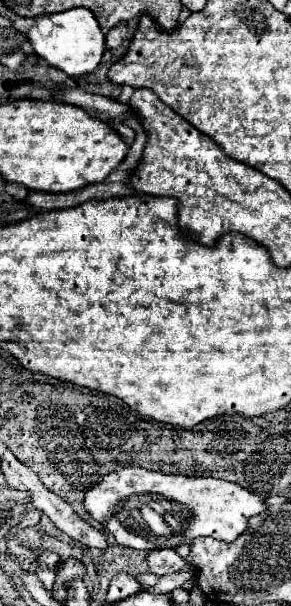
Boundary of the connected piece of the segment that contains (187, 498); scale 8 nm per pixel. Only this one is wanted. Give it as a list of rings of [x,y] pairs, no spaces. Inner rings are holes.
[[[123,467],[105,475],[99,485],[85,493],[85,509],[115,535],[117,543],[153,551],[163,547],[175,549],[197,537],[233,541],[247,531],[249,517],[265,511],[265,497],[215,477],[165,475],[143,467]],[[159,507],[161,513],[157,511]]]

